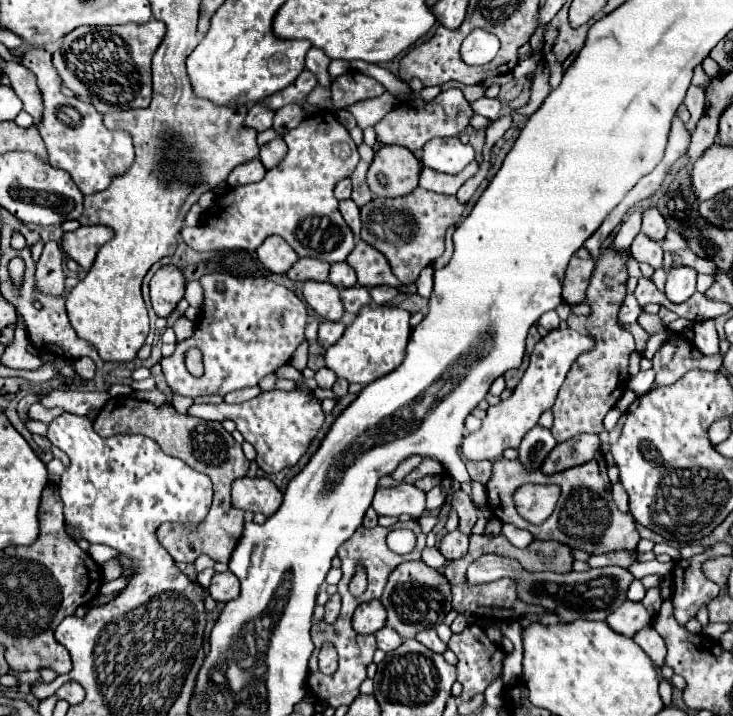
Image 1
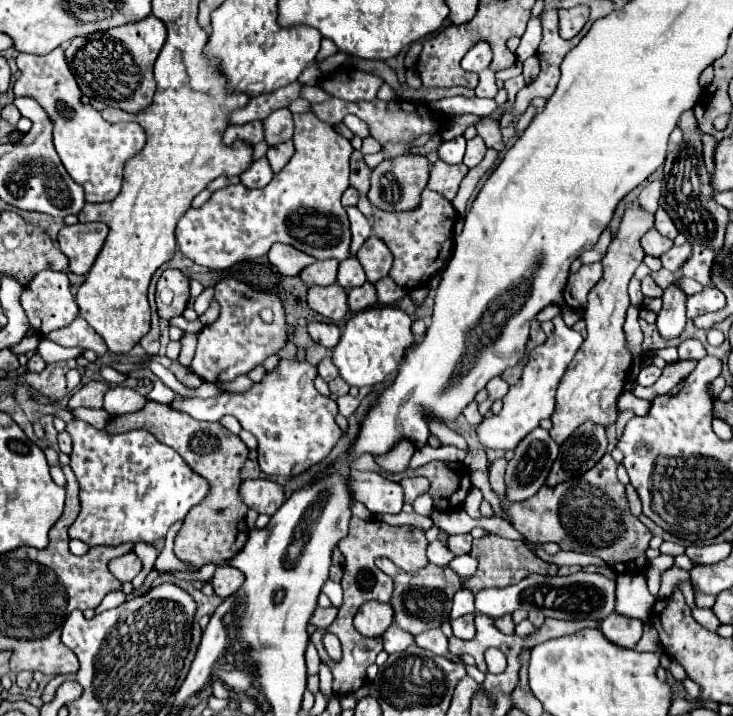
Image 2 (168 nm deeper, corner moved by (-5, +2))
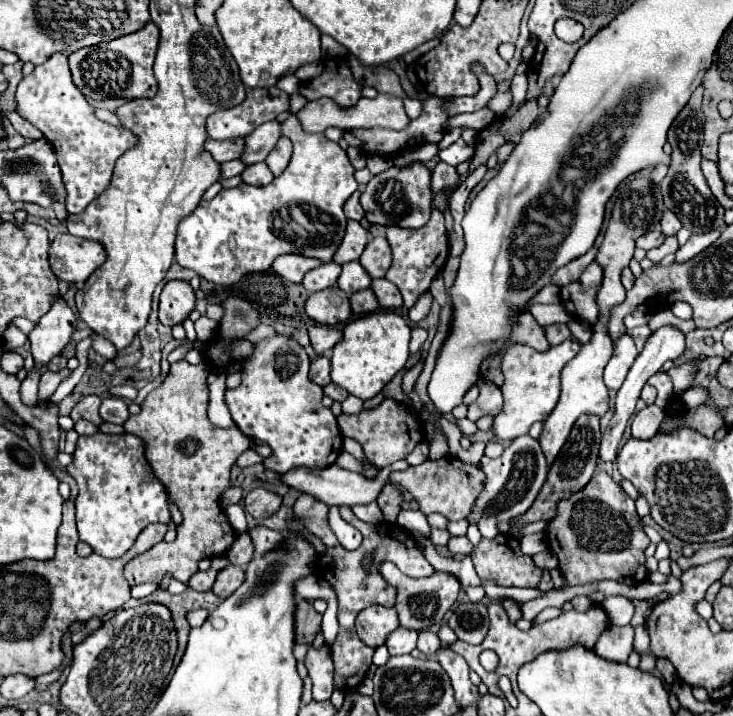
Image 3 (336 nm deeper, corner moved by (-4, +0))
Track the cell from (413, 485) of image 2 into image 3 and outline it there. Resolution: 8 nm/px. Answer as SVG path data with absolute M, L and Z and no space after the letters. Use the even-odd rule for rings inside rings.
M391 486L383 488L383 492L379 494L377 504L379 504L381 512L383 512L385 522L391 522L391 524L397 522L397 512L401 510L401 502L403 502L401 494L395 488L391 488Z

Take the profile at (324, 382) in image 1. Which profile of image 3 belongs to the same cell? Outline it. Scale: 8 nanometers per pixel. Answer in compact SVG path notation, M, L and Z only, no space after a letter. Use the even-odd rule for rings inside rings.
M321 354L311 362L309 378L319 386L327 386L331 382L331 378L329 378L329 358L327 356Z

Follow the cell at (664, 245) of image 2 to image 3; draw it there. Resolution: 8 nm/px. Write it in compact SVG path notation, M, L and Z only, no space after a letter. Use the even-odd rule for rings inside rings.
M651 230L651 232L645 232L643 236L637 238L637 248L643 248L643 250L651 250L651 248L657 248L665 242L665 236L661 230Z

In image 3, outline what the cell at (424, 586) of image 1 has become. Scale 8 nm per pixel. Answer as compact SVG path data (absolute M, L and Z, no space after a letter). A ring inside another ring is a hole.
M385 562L381 566L381 574L385 576L385 580L397 588L397 604L395 610L399 614L399 622L403 628L409 630L425 630L429 626L435 626L443 620L445 612L455 604L457 596L459 596L459 580L451 574L445 572L435 572L433 576L427 578L409 578L405 574L399 572L399 568L395 568L395 564Z

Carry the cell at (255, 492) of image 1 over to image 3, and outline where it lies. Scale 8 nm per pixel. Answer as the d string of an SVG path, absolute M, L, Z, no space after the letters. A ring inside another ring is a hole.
M255 488L245 498L245 512L257 520L265 520L273 516L281 506L281 496L269 492L265 488Z

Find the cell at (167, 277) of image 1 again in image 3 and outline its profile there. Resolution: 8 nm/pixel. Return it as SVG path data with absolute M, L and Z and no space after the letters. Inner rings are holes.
M171 280L165 284L159 302L159 322L165 326L181 324L195 308L195 292L189 282Z

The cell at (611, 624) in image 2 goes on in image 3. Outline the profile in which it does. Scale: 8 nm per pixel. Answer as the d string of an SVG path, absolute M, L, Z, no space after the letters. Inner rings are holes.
M609 626L597 640L595 654L613 662L627 662L633 650L633 628L631 626Z

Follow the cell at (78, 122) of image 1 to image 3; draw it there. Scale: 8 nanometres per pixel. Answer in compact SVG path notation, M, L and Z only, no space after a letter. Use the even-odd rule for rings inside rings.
M61 52L53 54L45 64L35 66L35 70L19 82L17 110L21 116L33 122L55 148L67 192L65 210L69 214L83 212L87 204L109 186L117 158L137 144L131 130L101 122L95 116L95 108L73 84L67 56Z

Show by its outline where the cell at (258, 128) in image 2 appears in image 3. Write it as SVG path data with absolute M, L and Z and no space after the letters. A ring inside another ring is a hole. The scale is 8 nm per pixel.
M243 138L239 140L223 140L223 142L215 142L215 140L207 140L205 142L205 150L219 162L229 162L229 160L237 160L243 154Z

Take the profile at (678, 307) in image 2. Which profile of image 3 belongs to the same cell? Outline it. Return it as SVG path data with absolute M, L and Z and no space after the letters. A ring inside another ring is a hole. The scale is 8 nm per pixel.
M663 326L663 328L659 328L657 332L653 332L649 336L643 352L637 356L637 360L635 360L633 368L629 370L623 386L617 392L617 398L615 398L615 414L613 414L613 418L611 418L611 422L609 422L603 438L601 438L601 446L599 446L599 460L601 462L615 462L615 458L617 458L617 446L621 442L621 436L625 432L625 426L627 426L629 418L635 414L635 404L639 400L639 394L641 394L641 388L645 386L645 382L653 374L657 374L667 360L677 360L683 352L685 352L685 336L677 328L673 328L673 326Z

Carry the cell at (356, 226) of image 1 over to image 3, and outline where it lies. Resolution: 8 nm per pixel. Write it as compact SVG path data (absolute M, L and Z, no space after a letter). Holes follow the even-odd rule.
M349 220L347 232L345 232L345 236L343 236L341 246L339 246L337 252L335 252L333 262L337 262L337 264L347 264L347 262L351 262L351 260L359 260L359 256L361 256L363 250L365 250L365 246L367 246L367 230L365 230L359 222Z

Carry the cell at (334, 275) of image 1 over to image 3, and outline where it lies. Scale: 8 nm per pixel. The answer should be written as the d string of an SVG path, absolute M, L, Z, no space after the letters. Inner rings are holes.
M347 262L347 264L343 264L343 272L341 272L337 284L343 292L355 294L355 292L371 286L371 276L367 276L367 272L363 270L363 266L359 262Z

